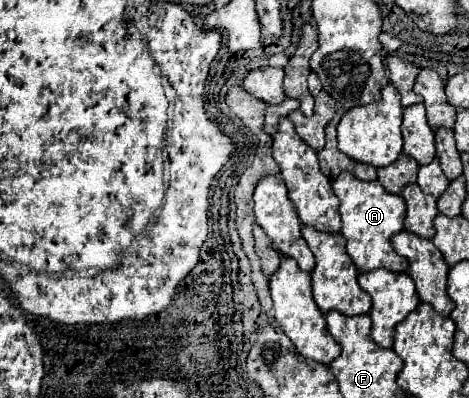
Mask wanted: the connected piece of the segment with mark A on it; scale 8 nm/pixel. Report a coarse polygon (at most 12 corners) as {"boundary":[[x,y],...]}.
{"boundary":[[342,174],[346,252],[360,272],[408,272],[390,238],[406,204],[376,182]]}

